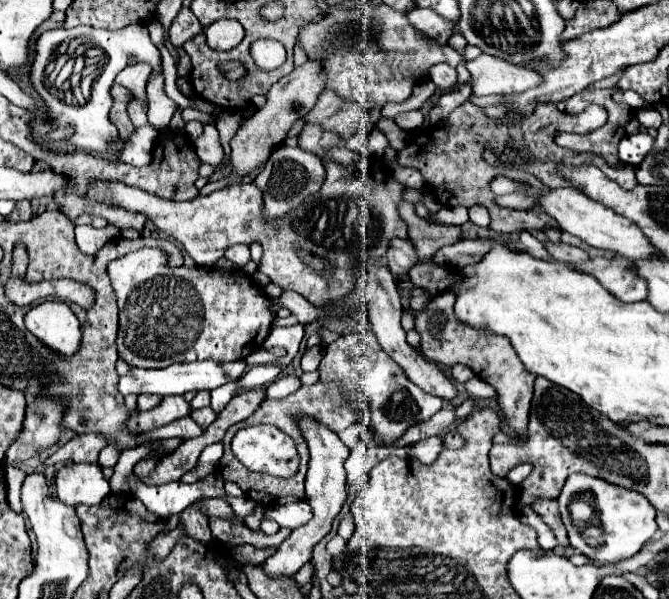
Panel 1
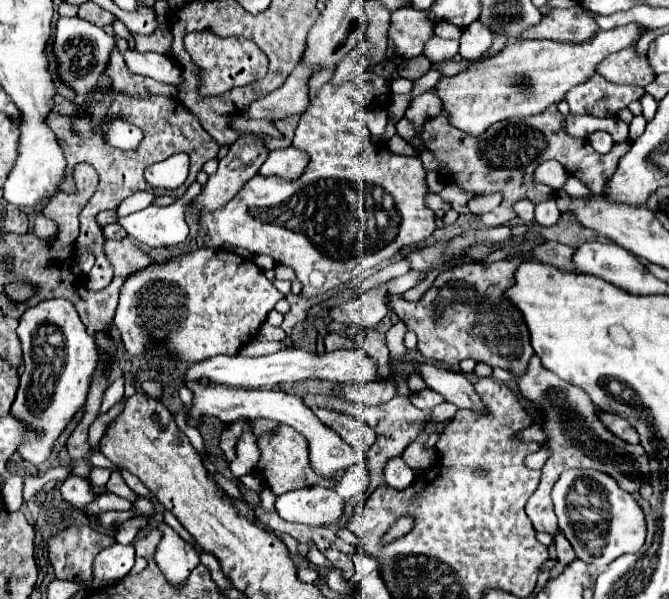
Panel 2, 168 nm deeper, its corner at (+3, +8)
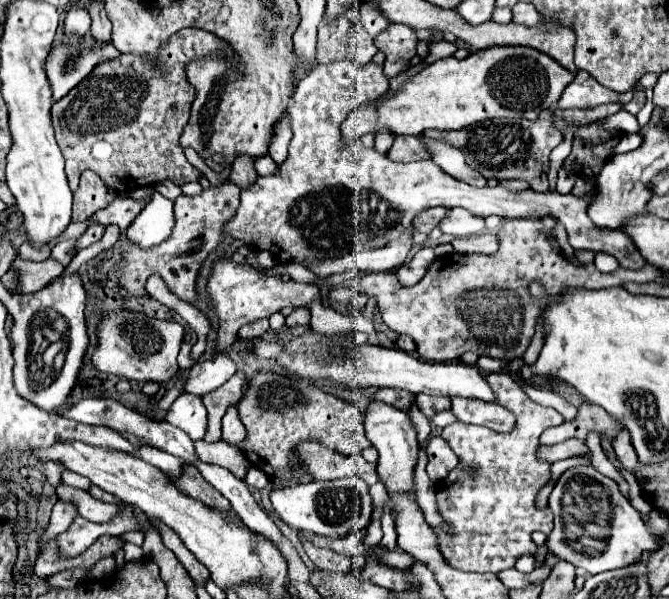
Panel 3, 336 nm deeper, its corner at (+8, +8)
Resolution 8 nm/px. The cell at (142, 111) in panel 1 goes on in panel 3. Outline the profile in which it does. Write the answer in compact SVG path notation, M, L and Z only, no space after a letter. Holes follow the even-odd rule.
M93 1L89 7L93 25L91 25L91 35L95 37L95 41L111 41L111 23L105 17L105 9L101 3Z

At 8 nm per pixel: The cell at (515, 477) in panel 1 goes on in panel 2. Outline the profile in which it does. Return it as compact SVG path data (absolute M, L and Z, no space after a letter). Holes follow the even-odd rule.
M544 445L540 451L536 451L536 453L532 453L530 457L526 457L526 465L528 465L530 469L542 469L544 463L548 461L548 457L550 457L550 449Z

